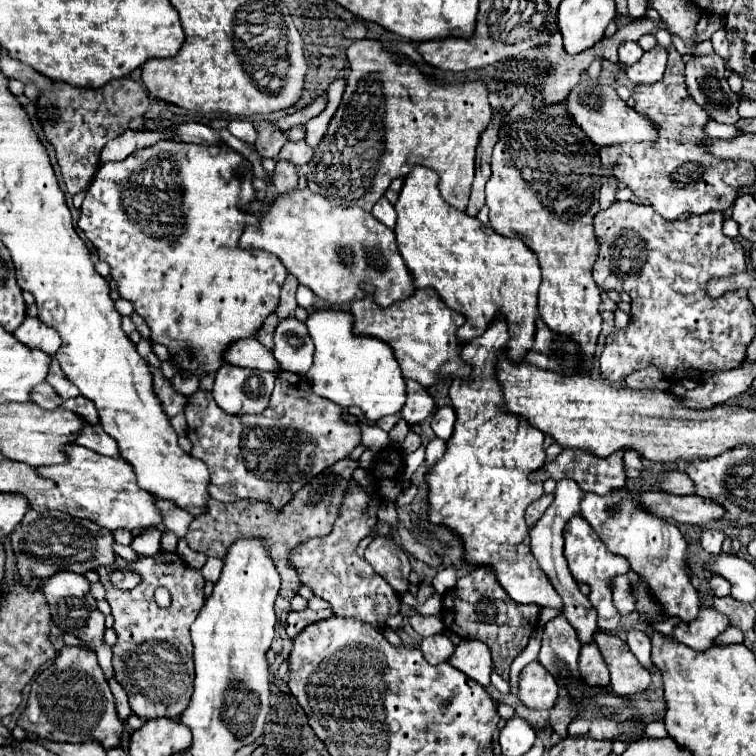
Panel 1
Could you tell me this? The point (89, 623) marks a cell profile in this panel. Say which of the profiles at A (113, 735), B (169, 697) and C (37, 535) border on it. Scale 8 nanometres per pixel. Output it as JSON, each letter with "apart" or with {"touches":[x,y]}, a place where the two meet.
{"A":{"touches":[98,662]},"B":{"touches":[112,662]},"C":{"touches":[63,571]}}

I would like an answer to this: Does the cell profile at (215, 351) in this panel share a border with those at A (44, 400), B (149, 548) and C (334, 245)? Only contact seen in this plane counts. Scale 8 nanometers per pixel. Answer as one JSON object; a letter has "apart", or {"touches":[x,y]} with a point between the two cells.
{"A":"apart","B":"apart","C":{"touches":[260,249]}}

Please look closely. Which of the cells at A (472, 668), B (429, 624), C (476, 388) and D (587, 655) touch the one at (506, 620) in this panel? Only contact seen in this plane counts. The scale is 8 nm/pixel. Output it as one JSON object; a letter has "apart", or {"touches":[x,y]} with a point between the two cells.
{"A":{"touches":[486,645]},"B":{"touches":[442,621]},"C":{"touches":[505,589]},"D":"apart"}

